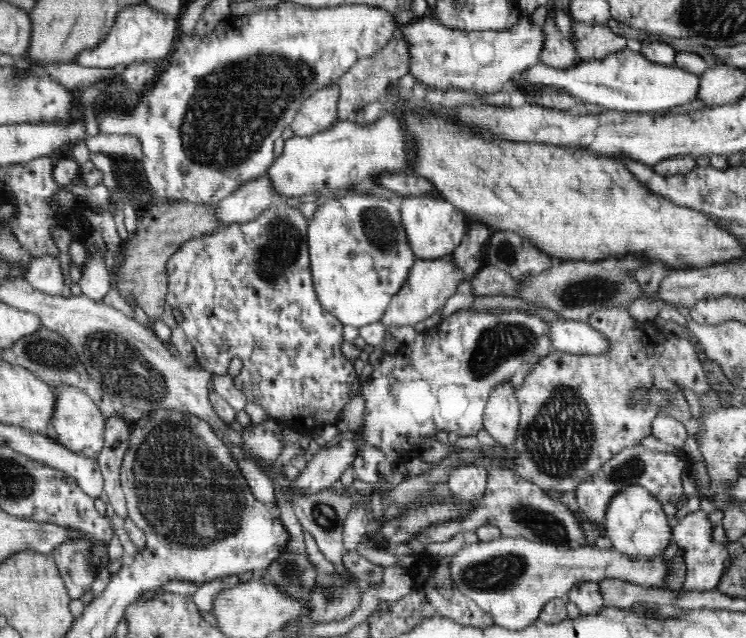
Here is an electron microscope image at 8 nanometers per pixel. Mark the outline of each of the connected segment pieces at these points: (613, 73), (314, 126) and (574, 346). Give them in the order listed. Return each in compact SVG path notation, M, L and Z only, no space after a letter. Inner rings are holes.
M630 47L623 48L600 60L578 62L570 70L554 70L539 62L526 69L522 80L518 82L524 90L564 90L580 100L598 104L610 111L638 112L660 114L660 110L682 106L690 100L698 98L701 87L701 76L684 71L678 65L668 66L654 63L642 56L640 51L634 52Z
M338 86L318 89L300 107L290 128L296 136L312 136L328 130L338 122L338 104L341 91Z
M562 318L547 322L547 332L552 350L561 350L572 356L602 353L607 347L602 334L588 322Z

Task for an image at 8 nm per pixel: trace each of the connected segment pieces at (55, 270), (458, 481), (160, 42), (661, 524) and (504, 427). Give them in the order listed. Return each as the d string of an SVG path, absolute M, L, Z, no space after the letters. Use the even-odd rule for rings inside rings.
M49 256L32 259L24 278L32 288L49 295L61 295L64 287L69 285L67 270Z
M466 465L451 472L449 491L457 494L458 498L478 499L486 493L488 484L488 469Z
M145 3L126 7L117 16L117 21L105 39L96 48L76 53L74 62L90 68L114 68L116 64L152 62L161 68L173 50L176 30L178 30L176 19Z
M628 485L607 502L605 534L617 552L630 558L652 559L666 550L673 538L673 527L662 509L662 504L641 485Z
M512 379L498 381L486 402L483 426L500 443L511 443L516 438L521 420L520 405Z

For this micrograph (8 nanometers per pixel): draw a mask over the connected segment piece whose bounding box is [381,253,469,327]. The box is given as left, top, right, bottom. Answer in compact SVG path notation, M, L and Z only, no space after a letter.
M452 253L434 260L417 259L410 266L406 282L391 298L385 314L381 316L383 325L385 327L414 325L432 316L439 308L443 308L446 300L456 292L458 282L469 278L463 276L463 272L457 270L451 260Z

